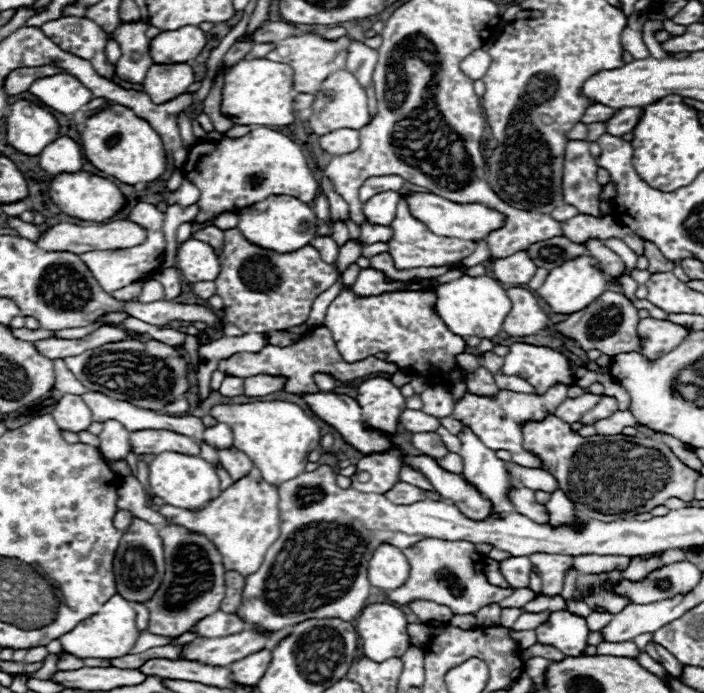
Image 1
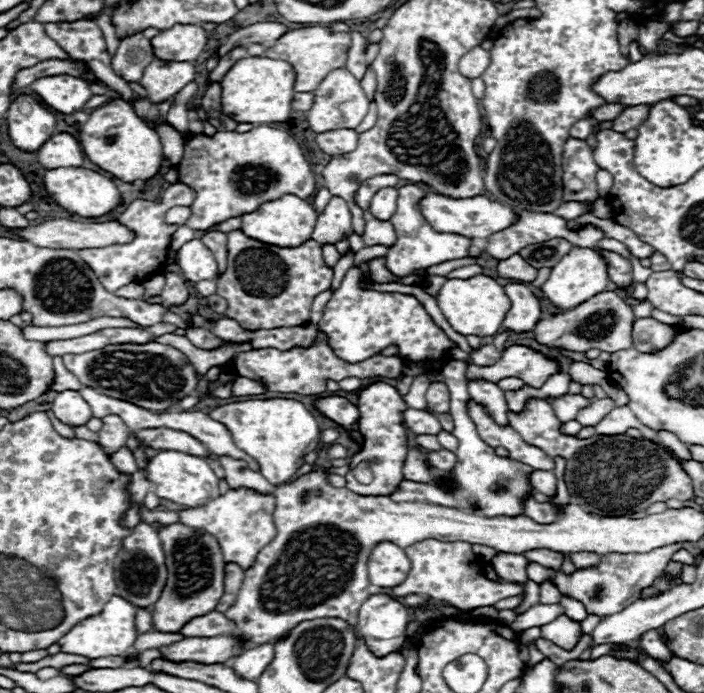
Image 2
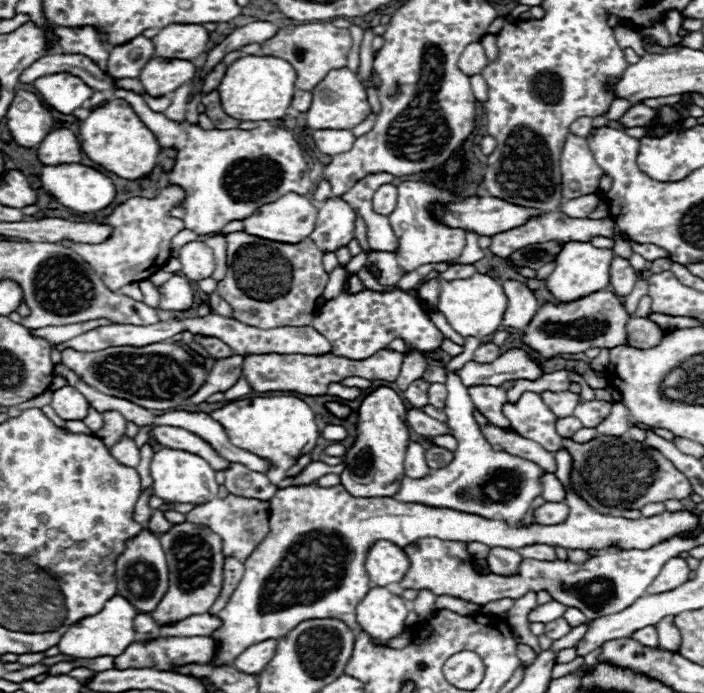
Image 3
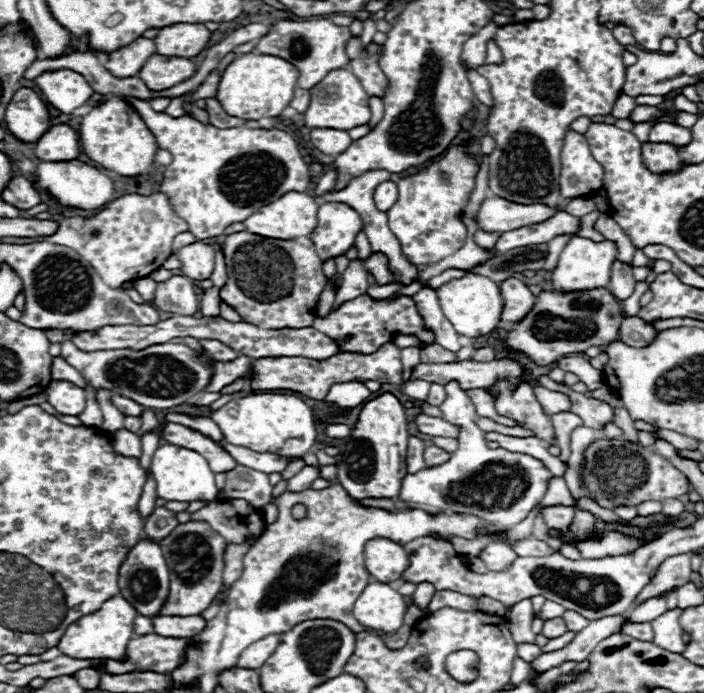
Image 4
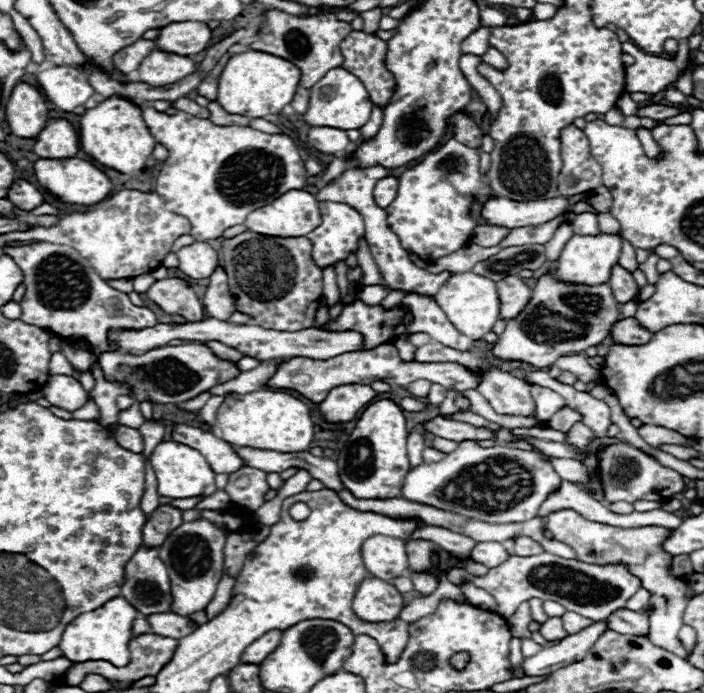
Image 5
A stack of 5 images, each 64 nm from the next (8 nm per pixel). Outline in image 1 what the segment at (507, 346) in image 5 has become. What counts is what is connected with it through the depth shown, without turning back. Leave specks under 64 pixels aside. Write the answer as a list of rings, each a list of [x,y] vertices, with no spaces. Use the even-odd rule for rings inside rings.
[[[606,290],[590,308],[584,308],[582,312],[574,312],[574,316],[568,316],[564,322],[554,324],[548,328],[546,334],[556,334],[562,332],[566,338],[574,338],[578,346],[584,350],[600,350],[606,356],[616,356],[624,352],[642,352],[642,342],[638,336],[638,308],[620,292],[610,292]]]

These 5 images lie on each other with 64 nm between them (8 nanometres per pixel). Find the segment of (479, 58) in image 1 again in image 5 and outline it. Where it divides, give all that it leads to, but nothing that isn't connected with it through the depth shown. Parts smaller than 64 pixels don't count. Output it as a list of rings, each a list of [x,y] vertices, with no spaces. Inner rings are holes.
[[[480,28],[472,32],[464,42],[462,42],[462,54],[474,54],[474,56],[484,56],[488,50],[488,38],[490,38],[490,28]]]

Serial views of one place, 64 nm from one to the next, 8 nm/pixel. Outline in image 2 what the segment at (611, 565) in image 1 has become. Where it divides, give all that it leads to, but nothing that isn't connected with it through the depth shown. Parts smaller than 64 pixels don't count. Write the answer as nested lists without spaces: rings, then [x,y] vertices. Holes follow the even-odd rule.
[[[578,552],[578,554],[570,554],[570,560],[574,562],[576,568],[590,568],[590,566],[598,566],[600,560],[602,560],[602,556],[590,554],[590,552],[586,552],[586,554]]]

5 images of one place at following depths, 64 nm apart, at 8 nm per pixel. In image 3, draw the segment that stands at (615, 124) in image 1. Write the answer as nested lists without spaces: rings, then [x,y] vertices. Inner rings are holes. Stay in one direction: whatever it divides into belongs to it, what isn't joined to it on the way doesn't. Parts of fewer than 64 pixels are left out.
[[[644,104],[632,106],[618,122],[622,128],[634,128],[634,126],[648,126],[650,120],[654,120],[656,112]]]

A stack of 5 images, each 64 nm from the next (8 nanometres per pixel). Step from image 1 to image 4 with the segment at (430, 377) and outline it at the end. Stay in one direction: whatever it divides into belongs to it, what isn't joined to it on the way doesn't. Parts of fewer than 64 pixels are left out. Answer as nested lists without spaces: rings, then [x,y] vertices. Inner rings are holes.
[[[362,294],[354,300],[344,302],[336,310],[332,310],[324,318],[316,318],[312,324],[318,332],[330,336],[338,342],[338,352],[352,352],[352,354],[372,354],[380,346],[392,342],[396,336],[416,336],[422,346],[434,344],[434,332],[424,326],[422,316],[416,310],[416,304],[410,296],[398,296],[398,298],[386,298],[386,300],[374,300],[368,294]]]

